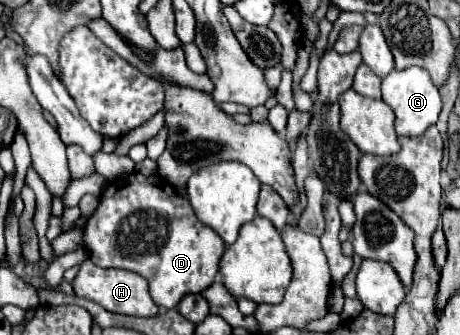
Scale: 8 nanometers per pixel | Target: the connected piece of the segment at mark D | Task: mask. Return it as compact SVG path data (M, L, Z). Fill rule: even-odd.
M136 171L106 185L96 211L90 215L84 227L84 247L86 251L90 251L90 259L98 267L140 273L148 281L150 297L160 309L174 309L184 295L204 291L214 281L218 273L218 261L224 253L224 241L210 227L202 225L196 219L184 195L180 195L162 177L146 177Z

